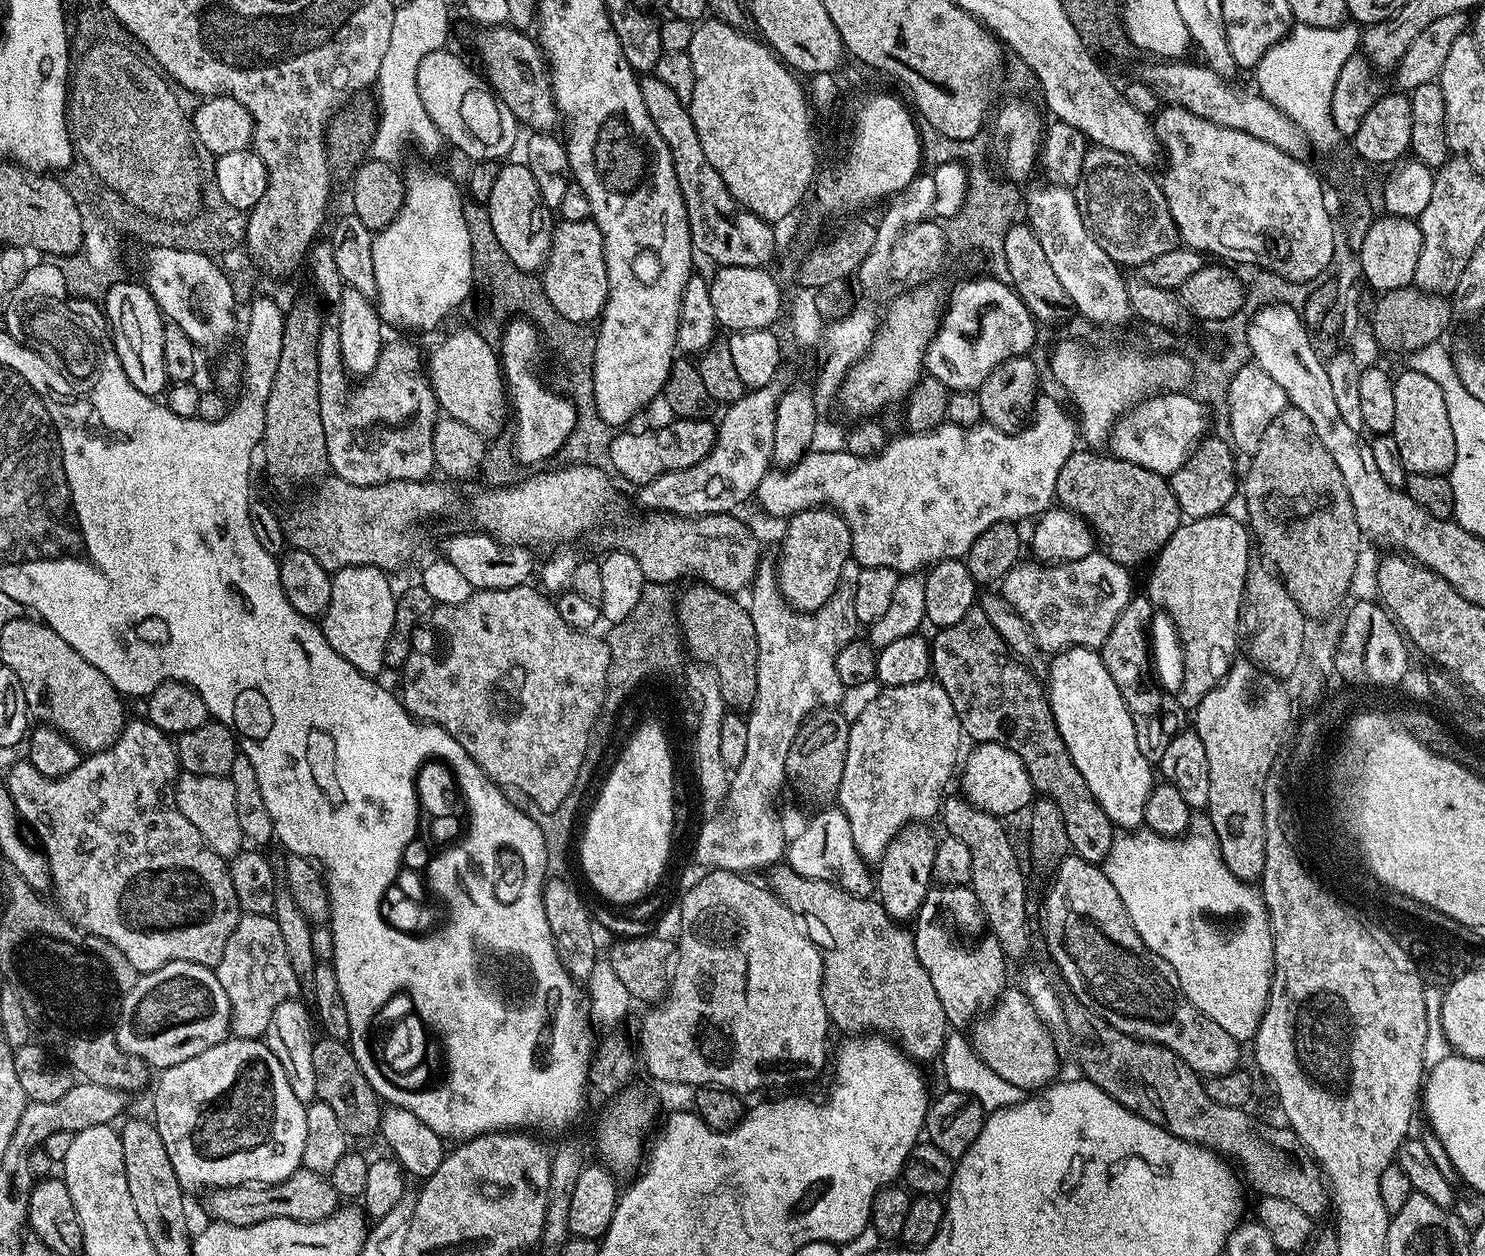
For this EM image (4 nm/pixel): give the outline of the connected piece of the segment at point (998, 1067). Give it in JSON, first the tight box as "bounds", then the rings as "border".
{"bounds":[968,987,1058,1092],"border":[[[1005,987],[993,1004],[979,1013],[968,1034],[970,1047],[988,1068],[1025,1092],[1037,1092],[1057,1079],[1058,1059],[1053,1035],[1023,989]]]}

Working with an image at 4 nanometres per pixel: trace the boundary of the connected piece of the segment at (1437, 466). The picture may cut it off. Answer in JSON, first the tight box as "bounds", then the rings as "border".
{"bounds":[1390,371,1456,474],"border":[[[1427,371],[1404,372],[1395,377],[1394,390],[1394,426],[1390,435],[1398,442],[1404,467],[1409,473],[1422,474],[1451,473],[1452,463],[1456,461],[1454,430],[1450,426],[1450,414],[1444,401],[1444,387]]]}

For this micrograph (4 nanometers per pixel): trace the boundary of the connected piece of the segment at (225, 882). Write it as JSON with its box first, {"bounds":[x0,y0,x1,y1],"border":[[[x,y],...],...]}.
{"bounds":[6,718,242,974],"border":[[[140,718],[140,720],[129,719],[112,744],[100,749],[99,752],[85,755],[80,765],[64,776],[42,774],[26,758],[20,758],[20,761],[8,772],[8,785],[6,785],[8,796],[12,799],[12,805],[16,807],[16,813],[19,814],[21,821],[27,827],[29,824],[40,839],[38,844],[44,855],[48,857],[48,865],[52,871],[52,884],[64,902],[63,909],[81,929],[84,927],[86,931],[93,932],[91,934],[93,937],[118,946],[118,950],[122,950],[122,954],[126,954],[126,958],[130,958],[132,965],[142,974],[153,972],[170,962],[179,960],[194,962],[215,970],[218,962],[222,962],[222,950],[226,950],[226,942],[230,942],[230,934],[234,934],[234,926],[238,926],[242,915],[238,894],[234,892],[234,882],[230,880],[230,870],[225,857],[208,847],[202,834],[194,830],[194,826],[190,826],[190,818],[186,818],[186,814],[176,809],[174,781],[181,771],[173,737],[155,728],[148,723],[147,719]]]}

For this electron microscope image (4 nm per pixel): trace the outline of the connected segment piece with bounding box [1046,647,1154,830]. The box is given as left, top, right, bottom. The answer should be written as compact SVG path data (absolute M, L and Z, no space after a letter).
M1070 647L1055 653L1052 674L1046 684L1049 703L1078 774L1086 778L1090 794L1120 830L1136 830L1144 824L1144 811L1154 789L1153 765L1138 748L1134 718L1099 651Z

